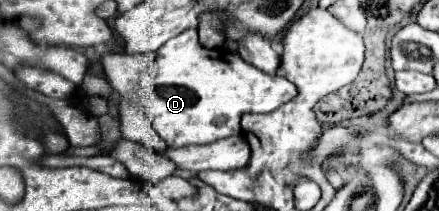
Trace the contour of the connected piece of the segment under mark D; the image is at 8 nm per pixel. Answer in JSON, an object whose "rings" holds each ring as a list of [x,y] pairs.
{"rings":[[[186,30],[168,40],[155,55],[152,68],[140,76],[138,88],[148,92],[154,130],[168,148],[210,144],[238,134],[244,112],[270,112],[296,96],[296,86],[284,76],[256,70],[236,52],[200,46],[196,30]]]}

